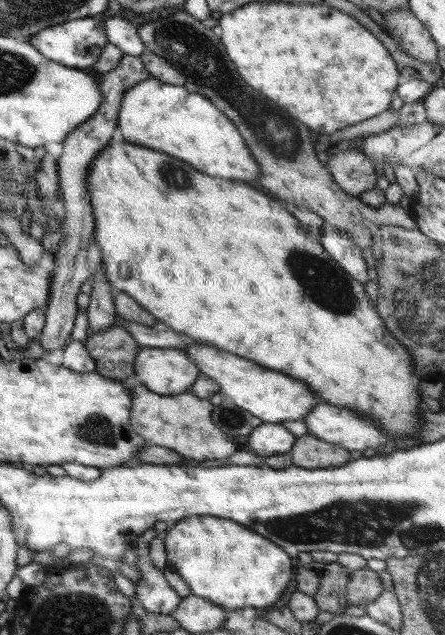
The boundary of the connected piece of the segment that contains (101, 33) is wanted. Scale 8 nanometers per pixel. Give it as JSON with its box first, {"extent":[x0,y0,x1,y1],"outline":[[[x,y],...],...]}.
{"extent":[29,16,108,70],"outline":[[[101,16],[70,20],[39,32],[29,40],[29,44],[33,45],[43,56],[63,66],[88,70],[99,60],[99,54],[108,44],[106,30],[104,30],[106,27],[103,22],[104,18]]]}

